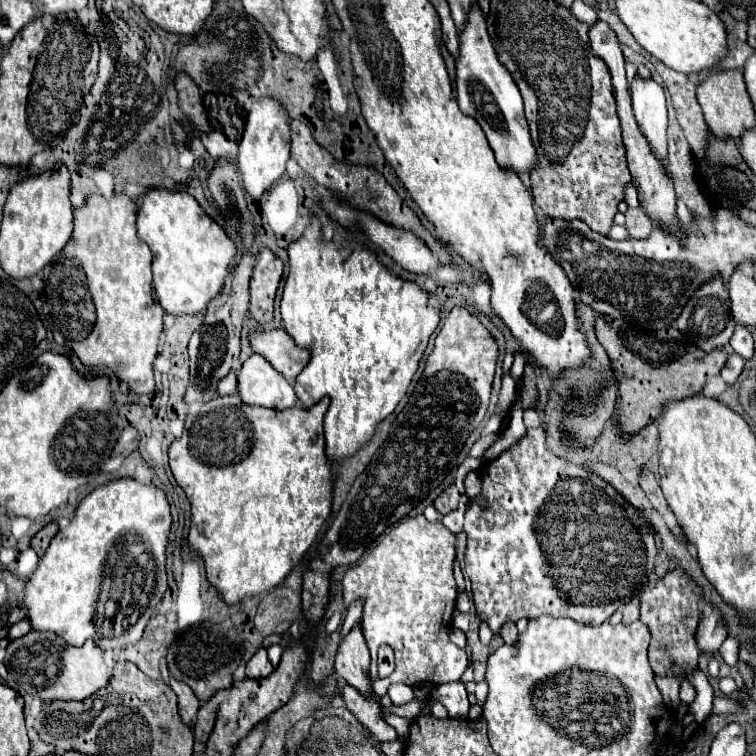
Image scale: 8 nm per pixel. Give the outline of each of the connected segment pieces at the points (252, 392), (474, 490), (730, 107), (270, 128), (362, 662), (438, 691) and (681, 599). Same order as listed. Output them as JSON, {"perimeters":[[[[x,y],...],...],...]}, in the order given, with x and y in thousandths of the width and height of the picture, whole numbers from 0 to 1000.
{"perimeters":[[[[335,468],[313,495],[313,519],[329,537],[380,542],[393,534],[388,511],[343,468]]],[[[620,624],[615,630],[615,651],[620,656],[620,661],[631,661],[636,653],[636,630],[634,624]]],[[[956,93],[946,101],[935,101],[922,116],[922,132],[930,143],[938,172],[951,183],[978,183],[985,172],[999,167],[999,148],[980,93]]],[[[358,130],[340,132],[327,153],[327,167],[324,167],[321,183],[316,188],[313,220],[319,228],[321,249],[337,267],[343,267],[345,259],[356,249],[361,249],[377,230],[380,212],[382,212],[382,188],[385,188],[385,175],[382,175],[380,159],[382,159],[382,153],[380,153],[377,143],[366,132],[358,132]]],[[[470,825],[467,833],[454,844],[443,870],[443,889],[480,921],[493,918],[488,897],[488,860],[475,825]]],[[[610,902],[575,907],[567,915],[565,926],[583,929],[594,939],[594,950],[618,950],[620,947],[620,923],[618,923],[615,905],[610,905]]],[[[901,754],[882,757],[874,767],[861,767],[848,783],[848,815],[845,820],[861,833],[858,878],[869,894],[909,894],[922,886],[925,857],[919,836],[925,825],[925,796],[927,778]]]]}

